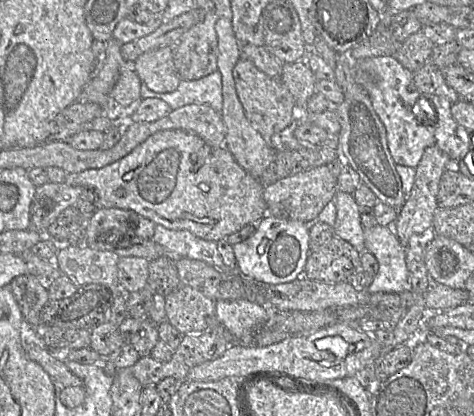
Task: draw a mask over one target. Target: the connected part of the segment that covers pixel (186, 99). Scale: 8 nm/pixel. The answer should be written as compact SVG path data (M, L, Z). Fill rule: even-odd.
M215 72L198 80L181 80L178 88L169 93L156 93L141 83L141 99L156 98L166 102L172 110L190 105L207 105L221 114L223 104L222 76Z

